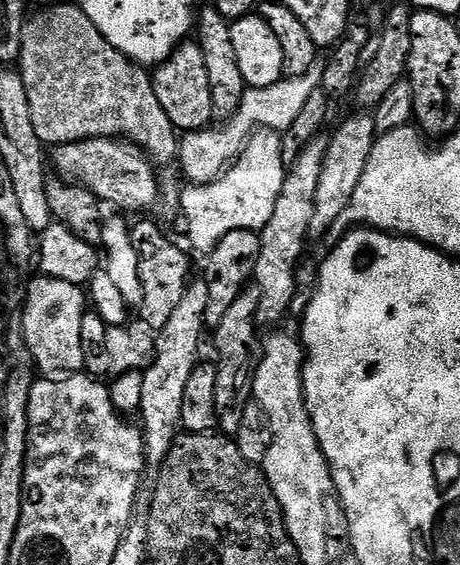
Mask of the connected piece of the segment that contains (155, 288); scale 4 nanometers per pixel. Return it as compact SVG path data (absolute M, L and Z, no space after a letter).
M152 222L133 225L131 232L132 243L140 257L138 276L142 280L142 304L138 307L138 314L144 317L146 325L153 326L153 331L158 332L166 324L166 320L174 316L174 308L182 304L182 296L193 277L192 262L188 259L189 251L175 246Z

